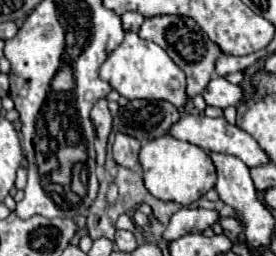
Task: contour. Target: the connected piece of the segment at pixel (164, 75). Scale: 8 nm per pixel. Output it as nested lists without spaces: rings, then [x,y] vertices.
[[[127,32],[125,40],[119,48],[115,48],[105,64],[101,66],[101,78],[109,82],[121,96],[135,100],[167,100],[173,106],[179,106],[179,112],[185,110],[187,92],[185,92],[185,74],[183,70],[169,58],[169,54],[157,46],[155,42],[141,40],[135,32]]]

